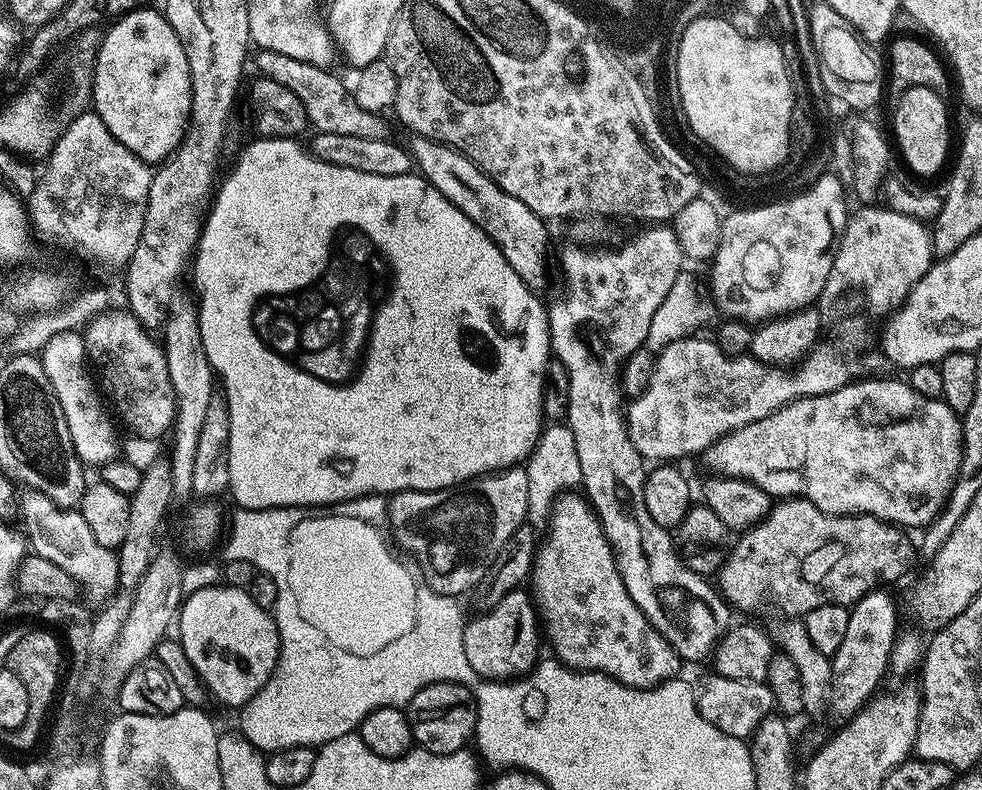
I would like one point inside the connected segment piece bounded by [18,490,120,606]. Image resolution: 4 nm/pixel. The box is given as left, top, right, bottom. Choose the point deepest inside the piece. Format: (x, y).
(60, 535)

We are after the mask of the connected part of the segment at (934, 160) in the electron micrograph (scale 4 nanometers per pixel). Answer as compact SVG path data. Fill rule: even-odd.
M926 86L908 88L895 101L896 109L892 112L892 132L894 144L900 147L900 156L908 163L908 168L916 176L932 176L944 164L948 156L948 108L944 105L945 97Z

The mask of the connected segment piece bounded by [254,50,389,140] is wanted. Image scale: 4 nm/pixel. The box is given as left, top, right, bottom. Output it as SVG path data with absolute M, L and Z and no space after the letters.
M263 50L255 53L254 64L255 60L257 66L260 67L259 75L261 77L274 82L282 82L282 86L286 86L286 90L294 90L294 94L298 94L302 106L306 106L308 123L316 132L347 134L354 138L378 138L379 140L385 139L389 135L388 128L384 125L383 119L385 117L378 112L362 110L362 106L358 106L358 102L354 102L349 85L347 83L344 85L335 76L335 71L319 68L318 66L310 66L310 62L298 62L294 58L286 58L286 54L274 54L273 52L265 52Z

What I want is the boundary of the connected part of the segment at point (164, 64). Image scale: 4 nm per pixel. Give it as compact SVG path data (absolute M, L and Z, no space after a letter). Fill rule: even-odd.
M151 6L134 8L123 13L113 24L116 25L105 34L104 41L94 52L91 107L100 115L102 122L106 122L106 130L110 130L126 150L133 152L145 164L156 166L176 151L188 128L188 115L192 109L190 62L186 62L182 42L178 42L178 34L174 34L163 11L156 9L155 12Z

